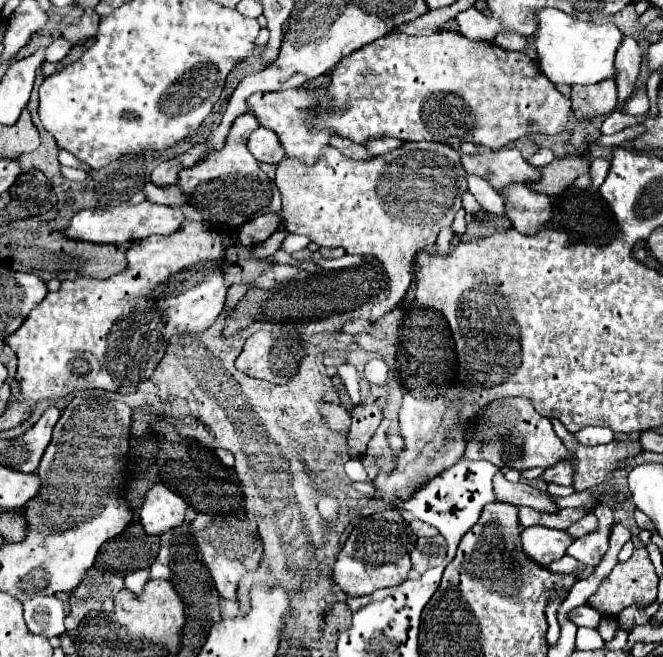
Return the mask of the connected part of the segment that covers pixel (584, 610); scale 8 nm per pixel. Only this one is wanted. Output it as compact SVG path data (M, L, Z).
M581 605L569 613L569 621L573 621L577 627L597 627L601 617L597 617L597 613L589 609L589 605Z

